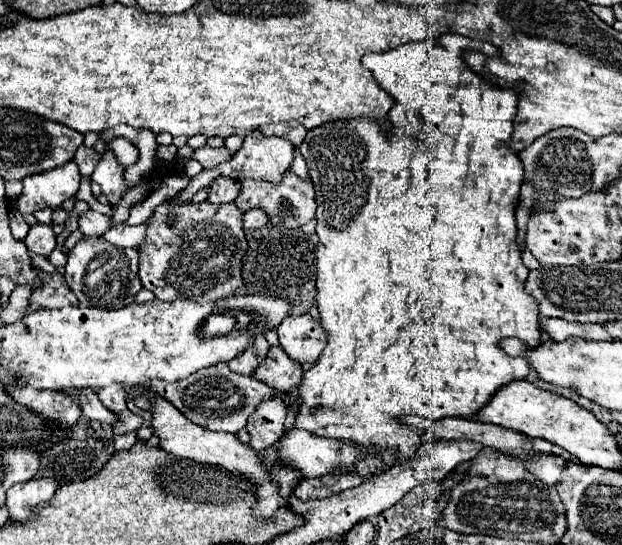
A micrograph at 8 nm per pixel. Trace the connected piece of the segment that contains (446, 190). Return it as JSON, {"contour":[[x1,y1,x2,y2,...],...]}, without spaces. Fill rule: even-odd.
{"contour":[[446,34,440,36,440,40,428,40,428,42,410,42,402,44,398,48,392,48,388,52,380,54,366,54,362,58,364,68,368,68,378,84,388,90,388,94,396,100,392,110,388,112,390,124,394,128,394,134,384,134,376,122,370,122,366,118,350,120,350,122,328,122,326,126,320,126,318,130,310,130,300,144,300,152,308,164,312,184,316,190,316,220,318,220,318,274,316,274,316,304,320,312,322,328,328,336,328,342,318,358,318,362,308,368,302,376,298,394,300,394,300,410,294,420,296,428,308,430,316,436,324,438,336,438,346,440,356,446,360,446,360,460,354,462,354,472,372,478,386,470,390,470,396,464,402,464,404,460,410,460,418,446,422,444,422,432,416,428,410,428,404,424,402,416,408,414,420,414,432,422,438,422,442,418,474,418,496,394,500,386,506,386,514,380,524,380,530,372,528,360,524,356,508,356,498,344,504,338,518,338,530,348,536,348,542,344,540,340,540,324,538,324,538,304,534,298,526,292,524,284,528,278,528,268,522,264,522,252,516,244,516,198,520,194,524,170,522,162,518,162,518,154,514,154,504,142,514,132,514,114,516,114,516,94,512,90,498,90,496,86,490,86,478,74,466,68,466,62,462,60,464,50,482,50,488,56,494,56,494,46,470,38,462,38,458,34],[394,450,398,452,398,460,384,462,382,452]]}

